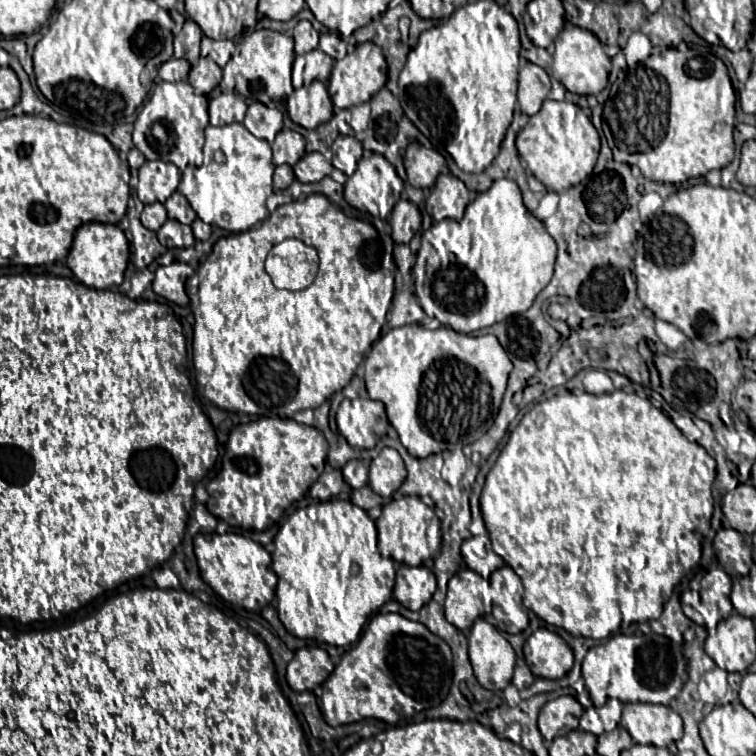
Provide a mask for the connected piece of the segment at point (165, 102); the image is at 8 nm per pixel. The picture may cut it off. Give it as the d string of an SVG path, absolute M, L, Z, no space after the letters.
M186 81L156 83L148 101L142 105L138 119L134 121L134 145L144 153L146 159L170 161L178 169L188 165L198 167L203 163L204 129L209 125L208 99L194 95L194 89Z

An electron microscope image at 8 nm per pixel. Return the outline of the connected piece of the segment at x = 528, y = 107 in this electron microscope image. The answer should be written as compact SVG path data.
M526 63L520 67L520 81L518 81L518 105L522 113L534 115L540 111L544 99L550 93L550 77L548 73L534 65Z

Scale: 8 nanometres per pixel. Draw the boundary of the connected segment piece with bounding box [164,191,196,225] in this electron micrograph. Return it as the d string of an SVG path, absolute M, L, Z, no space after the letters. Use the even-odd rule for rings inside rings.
M178 191L172 193L172 197L164 203L164 207L166 207L166 211L168 211L168 217L170 217L170 219L176 219L176 221L180 221L180 223L190 225L190 223L196 219L194 209L188 205L186 197L184 197L182 193L178 193Z

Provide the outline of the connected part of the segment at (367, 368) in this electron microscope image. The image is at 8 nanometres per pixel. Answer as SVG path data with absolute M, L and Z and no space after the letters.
M420 325L390 329L364 359L364 381L370 399L384 403L390 425L416 459L454 449L464 439L464 425L466 445L488 433L500 411L510 371L512 361L494 335L472 337L448 327L436 331Z

